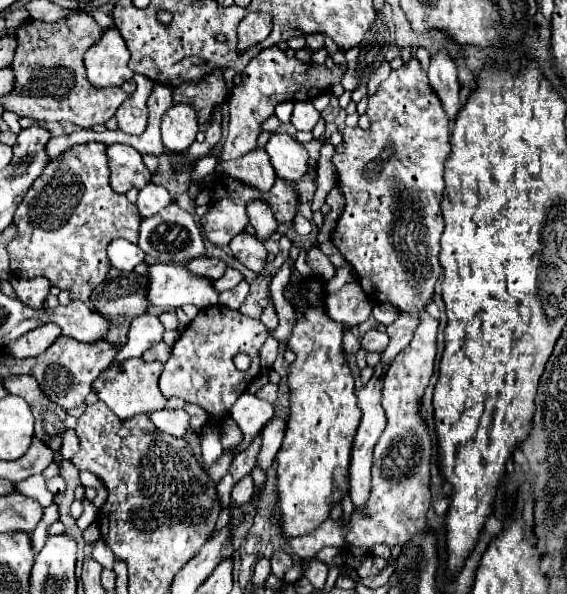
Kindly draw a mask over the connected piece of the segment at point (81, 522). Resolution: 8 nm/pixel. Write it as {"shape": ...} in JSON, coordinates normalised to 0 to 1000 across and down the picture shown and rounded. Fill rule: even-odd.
{"shape":[[[146,838],[146,842],[143,842],[143,848],[146,848],[146,865],[136,872],[136,886],[139,886],[143,892],[150,892],[160,879],[168,879],[171,855],[168,855],[168,852],[164,852],[164,845],[160,845],[160,842],[153,842],[153,838]]]}

